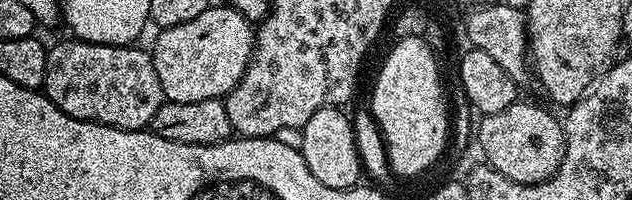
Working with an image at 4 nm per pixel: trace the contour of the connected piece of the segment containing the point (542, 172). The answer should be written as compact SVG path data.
M518 101L512 103L507 109L499 109L499 113L481 115L479 119L481 124L478 122L475 127L475 143L477 141L482 153L485 154L484 162L499 173L503 173L503 177L511 177L511 181L542 183L544 179L550 179L560 169L565 156L565 128L562 120L558 116L556 119L548 111L550 108L545 107L536 107L533 103Z

